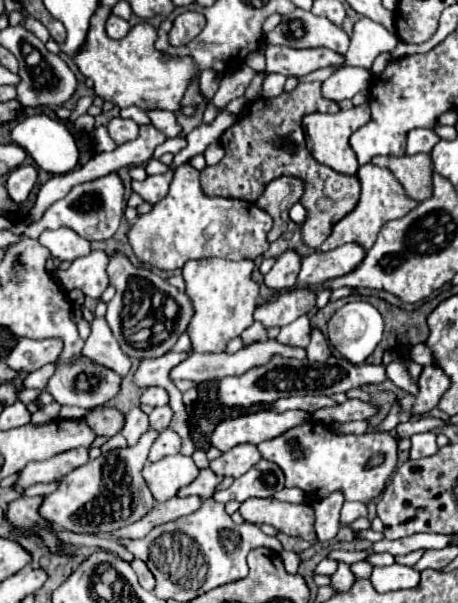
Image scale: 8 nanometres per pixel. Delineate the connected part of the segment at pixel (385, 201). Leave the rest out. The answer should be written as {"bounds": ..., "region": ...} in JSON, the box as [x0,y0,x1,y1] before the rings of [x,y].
{"bounds":[320,164,416,252],"region":[[[364,164],[358,168],[358,180],[362,184],[362,196],[360,196],[360,202],[358,206],[346,214],[334,228],[332,228],[332,234],[326,238],[326,242],[320,246],[320,250],[328,252],[328,250],[334,250],[342,244],[348,244],[348,242],[358,242],[366,248],[374,246],[376,242],[376,236],[380,232],[380,228],[390,222],[390,220],[396,220],[396,218],[402,218],[404,214],[408,214],[416,202],[406,198],[402,186],[398,186],[398,180],[386,170],[386,168],[378,168],[374,164]]]}

